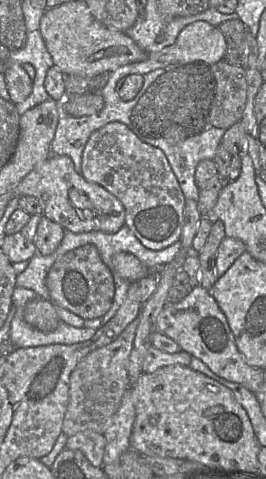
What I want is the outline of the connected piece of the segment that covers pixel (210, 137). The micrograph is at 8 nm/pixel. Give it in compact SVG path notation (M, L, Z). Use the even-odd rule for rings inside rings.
M210 126L200 134L178 144L171 144L166 139L154 138L148 138L148 144L163 151L185 199L198 202L200 189L195 183L197 164L204 159L214 159L224 133L224 129Z

